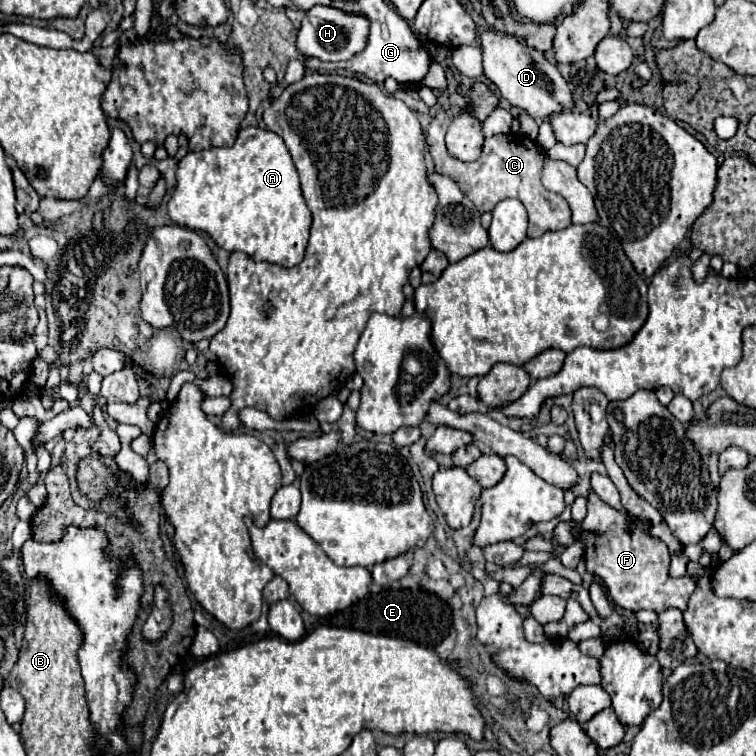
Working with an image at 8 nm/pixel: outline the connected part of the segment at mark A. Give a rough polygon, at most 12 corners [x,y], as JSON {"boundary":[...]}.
{"boundary":[[280,137],[186,153],[170,219],[294,267],[312,215]]}

